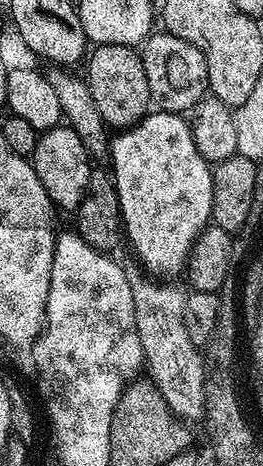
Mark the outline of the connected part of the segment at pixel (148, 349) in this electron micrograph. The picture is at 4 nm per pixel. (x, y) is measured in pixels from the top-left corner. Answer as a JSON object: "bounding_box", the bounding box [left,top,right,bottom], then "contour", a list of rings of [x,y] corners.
{"bounding_box":[130,273,207,421],"contour":[[[138,273],[139,275],[132,274],[130,276],[131,288],[133,289],[133,309],[135,310],[135,320],[137,321],[137,333],[141,337],[141,349],[145,358],[146,368],[150,371],[150,382],[153,384],[160,397],[167,403],[167,408],[171,410],[171,414],[180,421],[191,421],[187,419],[204,418],[207,409],[207,369],[205,366],[205,359],[202,359],[200,348],[193,345],[193,341],[189,341],[189,329],[185,329],[185,301],[187,300],[188,292],[182,291],[179,287],[162,287],[162,282],[156,281],[154,278],[148,277],[146,274]]]}

